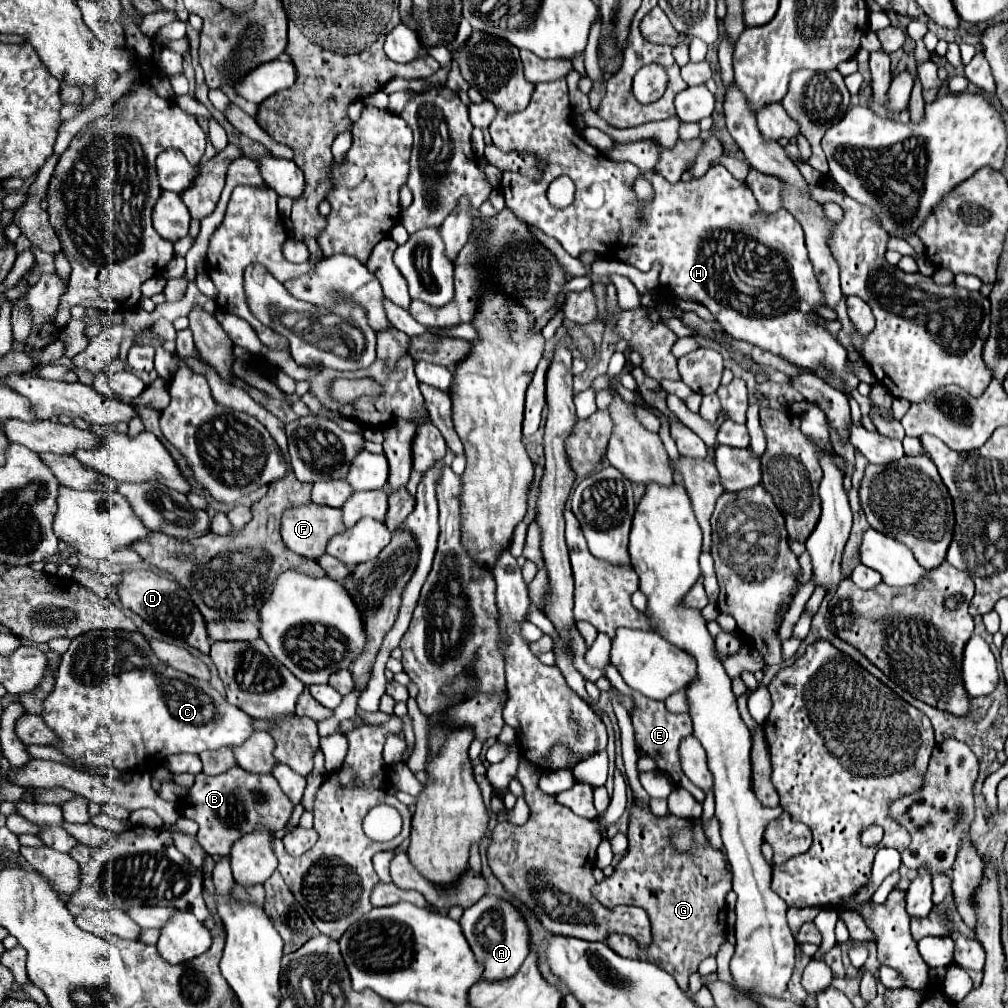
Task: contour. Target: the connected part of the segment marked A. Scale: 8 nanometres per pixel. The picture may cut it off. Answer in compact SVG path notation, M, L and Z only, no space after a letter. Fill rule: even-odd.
M484 896L476 904L466 908L460 918L460 926L462 926L462 932L470 944L476 960L484 966L482 980L496 982L496 980L512 978L520 970L522 962L526 960L526 956L530 952L528 950L528 928L526 928L524 918L510 902L504 902L496 896ZM496 920L502 920L500 932L496 930Z

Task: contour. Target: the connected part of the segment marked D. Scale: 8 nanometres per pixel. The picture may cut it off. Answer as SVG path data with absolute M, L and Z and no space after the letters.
M124 570L120 574L120 578L122 580L118 584L118 596L120 596L122 606L136 612L142 620L152 624L162 634L184 640L188 646L198 648L204 654L210 652L212 644L206 634L204 618L202 618L202 614L198 614L198 608L192 604L188 592L184 588L180 588L180 584L176 580L154 574L152 570Z

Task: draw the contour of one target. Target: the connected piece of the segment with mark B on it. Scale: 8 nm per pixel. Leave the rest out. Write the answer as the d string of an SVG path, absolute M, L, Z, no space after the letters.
M240 766L230 768L224 774L218 776L206 776L198 774L194 786L186 794L186 798L180 802L182 814L190 820L194 820L200 830L196 834L200 846L208 854L228 854L232 844L246 832L254 830L256 824L270 826L270 830L280 830L286 826L286 822L292 816L294 804L282 788L278 786L278 780L272 774L254 774Z

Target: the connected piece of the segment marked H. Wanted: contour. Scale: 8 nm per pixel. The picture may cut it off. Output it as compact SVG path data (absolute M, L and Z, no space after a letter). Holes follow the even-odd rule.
M560 78L552 82L538 82L528 108L524 108L522 112L498 110L494 122L490 124L492 142L496 146L500 146L502 150L530 150L536 152L536 156L540 156L544 162L544 174L540 182L530 182L526 176L510 170L506 170L502 176L502 194L506 198L506 206L518 218L538 226L544 234L554 236L574 258L578 258L584 250L594 250L598 256L616 258L620 262L636 266L642 272L648 272L654 262L660 262L660 288L666 294L676 294L684 300L692 298L698 304L706 306L730 336L770 350L772 354L790 358L790 362L798 366L822 368L826 370L826 374L840 378L844 384L842 390L848 394L858 388L860 380L850 370L846 350L830 332L806 320L806 316L812 314L812 308L822 304L822 292L818 290L818 282L808 260L802 226L788 210L778 210L772 216L760 216L760 208L750 186L736 180L720 164L714 164L700 180L676 184L670 184L658 174L652 176L650 172L646 172L644 176L652 182L656 198L644 210L646 226L642 228L636 222L636 214L642 210L642 206L636 202L636 194L632 190L638 168L630 162L608 160L602 152L590 146L584 136L580 136L572 126L572 116L574 108L568 98L566 78ZM558 176L570 176L570 180L576 184L576 200L566 210L556 210L546 200L546 188Z

